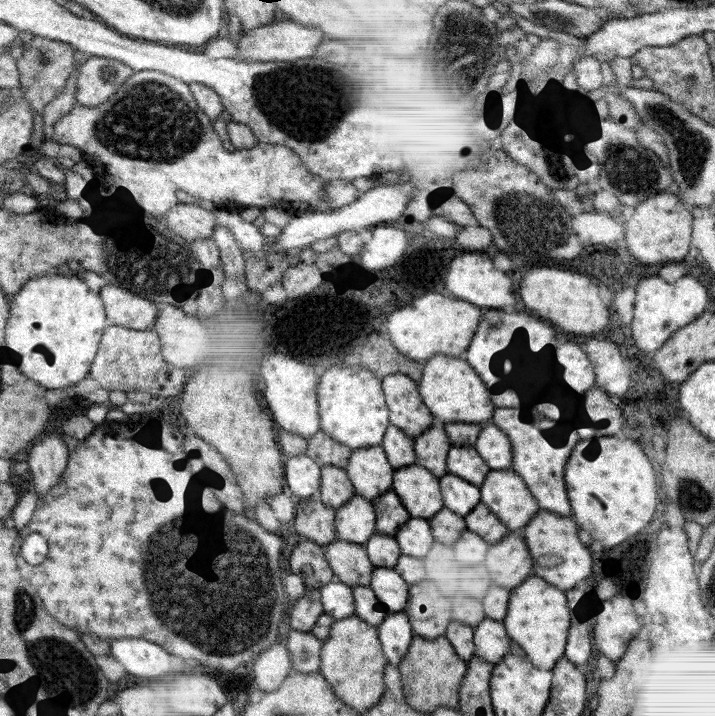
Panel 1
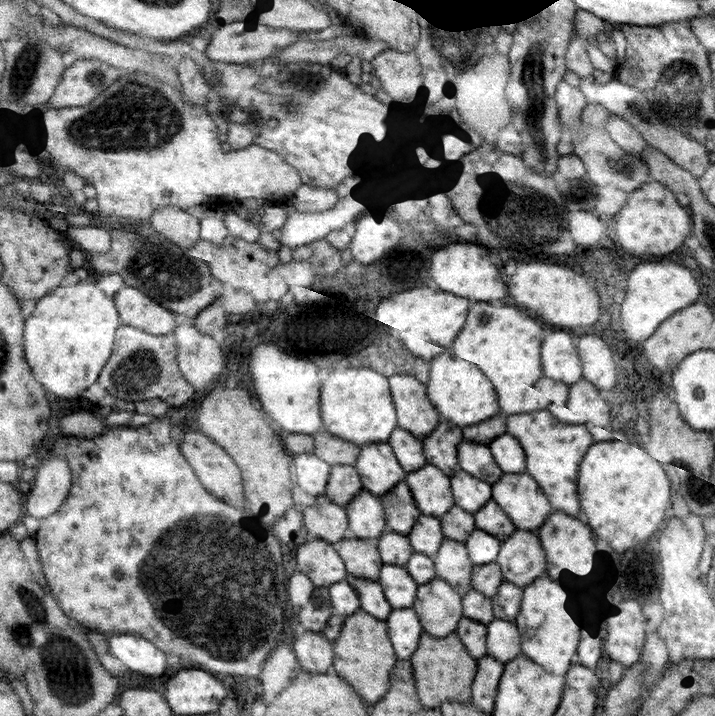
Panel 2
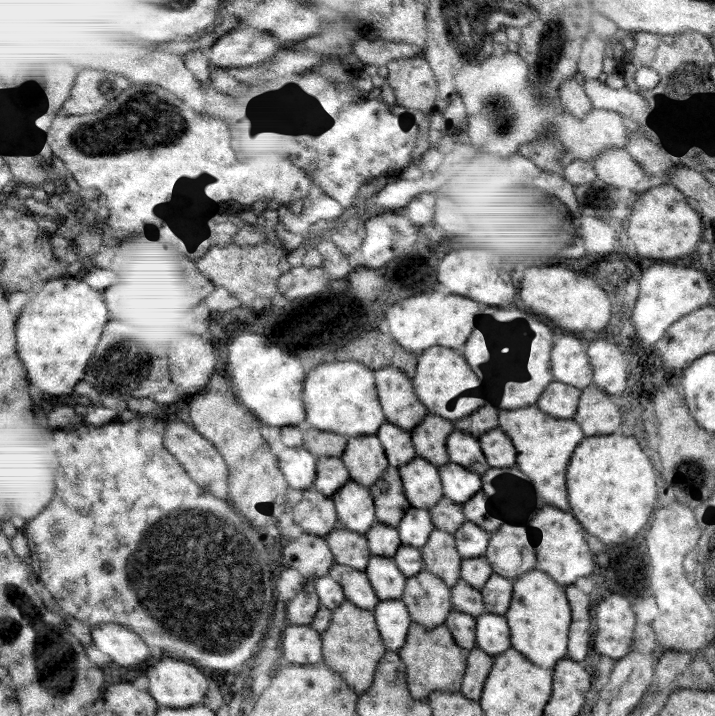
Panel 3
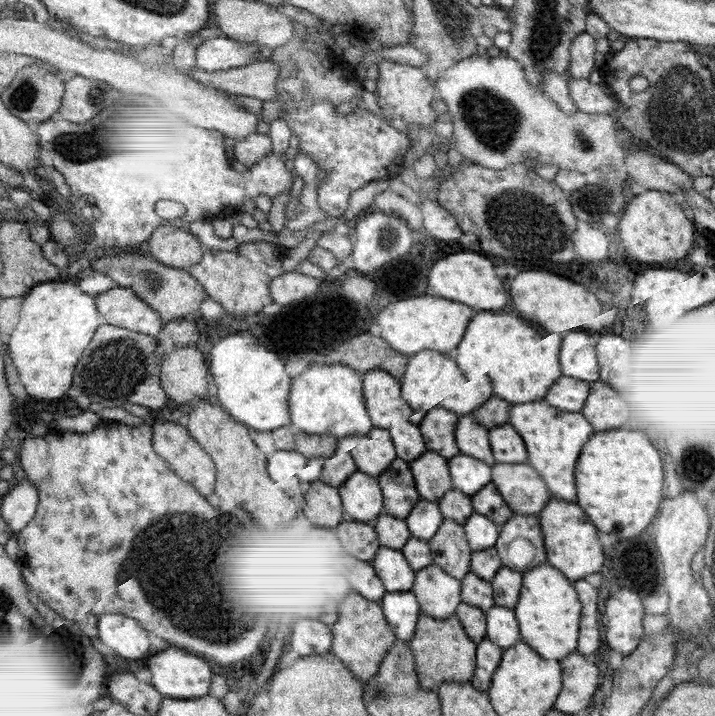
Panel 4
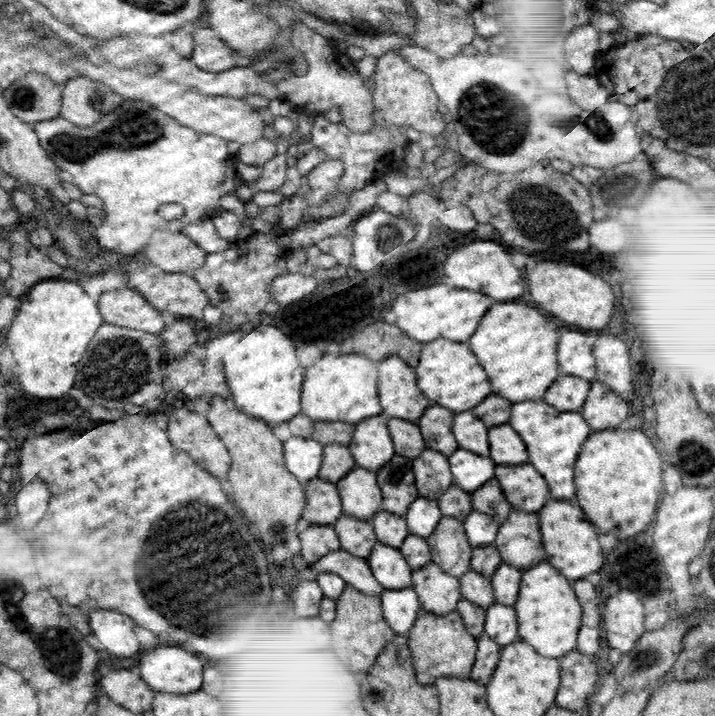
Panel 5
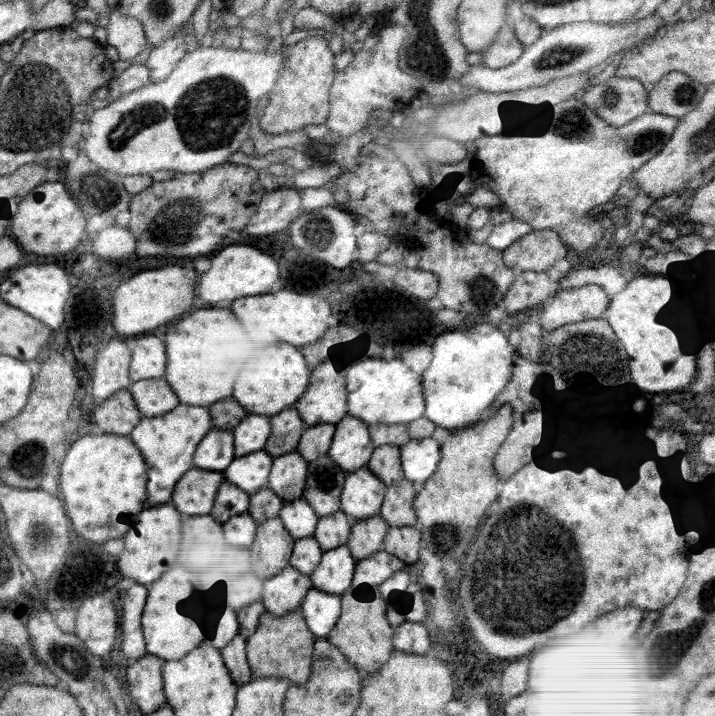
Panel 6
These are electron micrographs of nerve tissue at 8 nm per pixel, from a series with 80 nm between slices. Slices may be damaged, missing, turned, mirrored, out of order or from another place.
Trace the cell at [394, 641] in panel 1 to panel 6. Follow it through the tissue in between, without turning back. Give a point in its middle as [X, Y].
[320, 609]

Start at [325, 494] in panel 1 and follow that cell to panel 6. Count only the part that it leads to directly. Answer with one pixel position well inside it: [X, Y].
[384, 462]

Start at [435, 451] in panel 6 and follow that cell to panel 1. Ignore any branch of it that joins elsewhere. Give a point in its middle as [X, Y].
[304, 474]

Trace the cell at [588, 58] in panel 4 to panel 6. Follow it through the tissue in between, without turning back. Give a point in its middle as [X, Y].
[125, 33]

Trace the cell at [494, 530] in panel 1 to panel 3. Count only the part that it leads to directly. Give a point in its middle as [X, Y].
[479, 510]

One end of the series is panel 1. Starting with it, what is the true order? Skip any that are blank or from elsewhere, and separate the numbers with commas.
1, 2, 3, 4, 5, 6

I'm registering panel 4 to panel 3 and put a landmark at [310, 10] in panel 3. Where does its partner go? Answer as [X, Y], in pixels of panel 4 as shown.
[301, 15]

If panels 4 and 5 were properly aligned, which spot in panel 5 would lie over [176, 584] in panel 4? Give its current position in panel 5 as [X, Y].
[175, 584]

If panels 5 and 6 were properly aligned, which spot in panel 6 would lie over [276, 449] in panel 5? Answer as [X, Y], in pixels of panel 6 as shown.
[446, 454]

